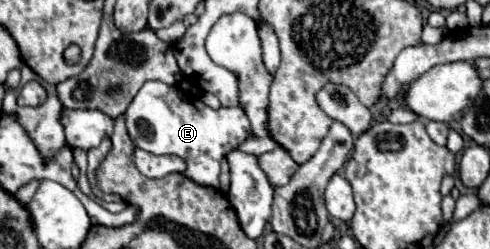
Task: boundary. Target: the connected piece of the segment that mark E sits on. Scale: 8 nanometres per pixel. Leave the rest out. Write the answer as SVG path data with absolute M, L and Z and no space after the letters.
M146 81L126 109L126 125L136 147L154 155L176 155L186 163L184 175L198 185L220 189L220 159L250 137L248 117L240 107L206 107L176 85Z

